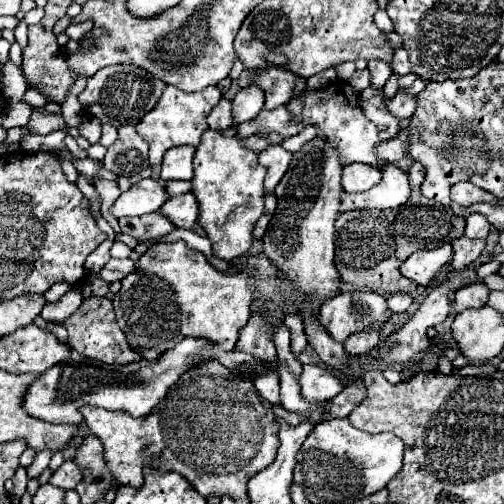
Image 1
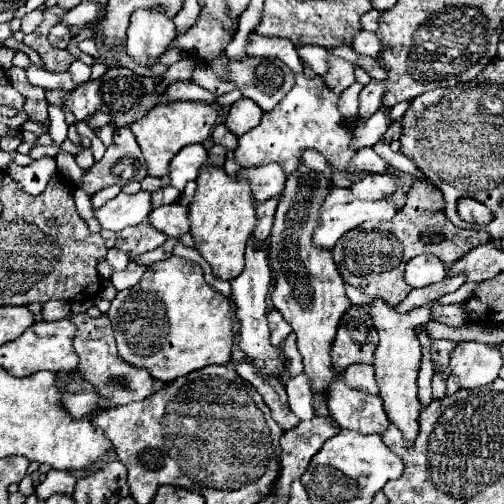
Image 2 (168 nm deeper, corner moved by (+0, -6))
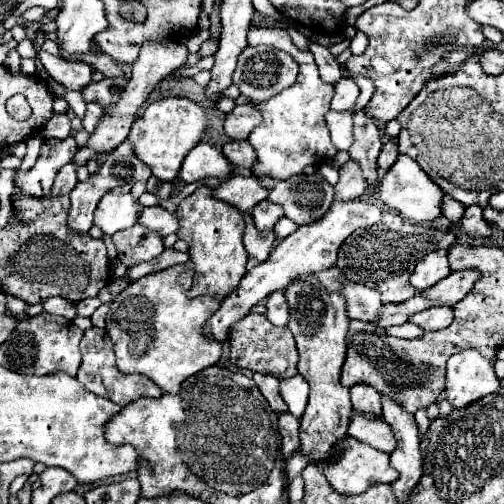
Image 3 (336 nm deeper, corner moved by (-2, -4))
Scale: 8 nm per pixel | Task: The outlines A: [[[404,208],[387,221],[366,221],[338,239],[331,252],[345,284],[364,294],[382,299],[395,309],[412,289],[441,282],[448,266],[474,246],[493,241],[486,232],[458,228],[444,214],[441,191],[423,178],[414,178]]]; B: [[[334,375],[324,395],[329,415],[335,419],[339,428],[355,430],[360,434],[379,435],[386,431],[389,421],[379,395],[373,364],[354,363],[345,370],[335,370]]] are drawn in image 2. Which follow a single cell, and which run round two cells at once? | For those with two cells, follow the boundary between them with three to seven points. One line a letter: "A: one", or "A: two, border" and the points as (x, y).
A: two, border (447, 266), (432, 253), (415, 255), (405, 264), (402, 276), (412, 288)
B: two, border (345, 370), (344, 377), (348, 385), (378, 395)

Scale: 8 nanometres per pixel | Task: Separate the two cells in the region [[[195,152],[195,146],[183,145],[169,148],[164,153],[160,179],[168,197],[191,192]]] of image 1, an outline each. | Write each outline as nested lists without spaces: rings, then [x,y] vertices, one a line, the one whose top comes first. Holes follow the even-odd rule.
[[[183,145],[169,148],[164,153],[163,162],[161,162],[161,182],[192,181],[195,152],[195,146]]]
[[[169,181],[163,183],[164,189],[168,197],[176,197],[178,195],[191,192],[191,181]]]

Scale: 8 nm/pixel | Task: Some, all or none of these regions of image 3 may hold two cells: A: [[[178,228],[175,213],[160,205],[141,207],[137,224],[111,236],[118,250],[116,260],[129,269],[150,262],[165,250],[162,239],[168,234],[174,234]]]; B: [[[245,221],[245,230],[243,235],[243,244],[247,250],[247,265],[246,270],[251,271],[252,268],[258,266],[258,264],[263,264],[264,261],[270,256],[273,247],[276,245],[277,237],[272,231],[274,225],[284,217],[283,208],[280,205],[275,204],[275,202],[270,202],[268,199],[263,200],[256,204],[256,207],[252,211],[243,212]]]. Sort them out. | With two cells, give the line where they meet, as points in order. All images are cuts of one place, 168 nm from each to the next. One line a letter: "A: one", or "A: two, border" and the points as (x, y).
A: two, border (137, 223), (154, 231), (162, 238)
B: two, border (251, 211), (252, 221), (260, 230), (271, 230)

